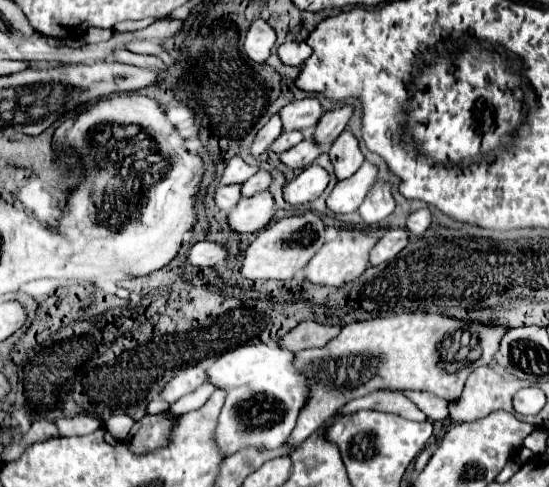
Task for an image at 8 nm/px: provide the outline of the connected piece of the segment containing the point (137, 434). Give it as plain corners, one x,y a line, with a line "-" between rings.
146,415
134,423
128,435
128,449
134,455
148,455
172,443
172,429
178,419
174,415

